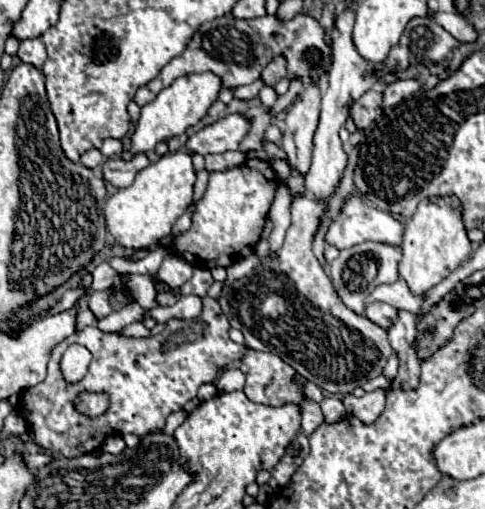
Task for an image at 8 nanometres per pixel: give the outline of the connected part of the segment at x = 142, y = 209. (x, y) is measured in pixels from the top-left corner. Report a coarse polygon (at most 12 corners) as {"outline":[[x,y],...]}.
{"outline":[[184,150],[160,156],[106,200],[110,234],[150,248],[192,204]]}

